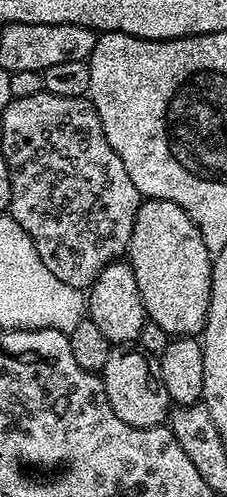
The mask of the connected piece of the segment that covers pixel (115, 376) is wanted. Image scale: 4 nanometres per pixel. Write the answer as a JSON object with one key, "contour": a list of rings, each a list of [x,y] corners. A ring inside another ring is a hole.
{"contour":[[[136,344],[113,345],[110,356],[102,371],[106,400],[114,408],[118,420],[134,428],[154,428],[165,425],[170,418],[170,399],[166,384],[162,384],[160,364],[152,355],[141,350]]]}

